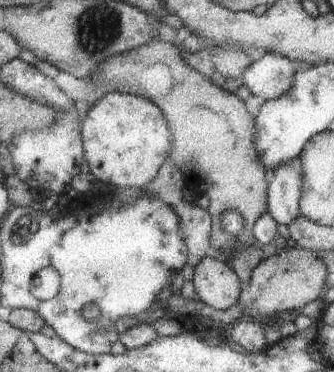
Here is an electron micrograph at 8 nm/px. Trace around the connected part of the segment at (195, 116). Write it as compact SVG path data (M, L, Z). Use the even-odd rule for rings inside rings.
M160 41L110 57L101 64L92 82L98 86L90 104L92 107L108 92L120 90L120 93L153 101L165 113L174 136L170 158L185 175L185 187L196 195L205 194L208 197L207 212L212 216L211 245L214 255L227 261L240 243L246 246L257 244L254 226L269 212L269 185L266 167L257 150L256 120L236 93L213 84L208 77L186 64L174 43ZM226 210L238 210L246 220L240 242L231 242L229 234L222 228L220 218Z

